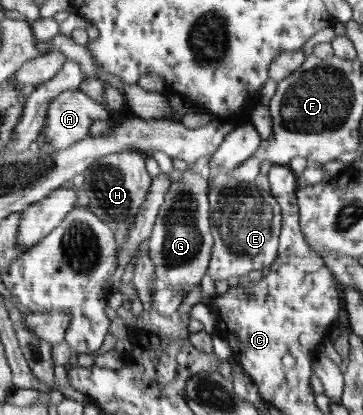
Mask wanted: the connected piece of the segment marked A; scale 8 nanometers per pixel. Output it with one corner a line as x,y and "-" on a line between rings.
71,89
54,98
47,111
47,118
46,128
37,138
38,145
39,147
50,145
54,149
60,150
72,147
72,144
77,144
80,140
86,140
90,136
91,125
96,120
107,120
109,111
96,100
86,96
80,89

